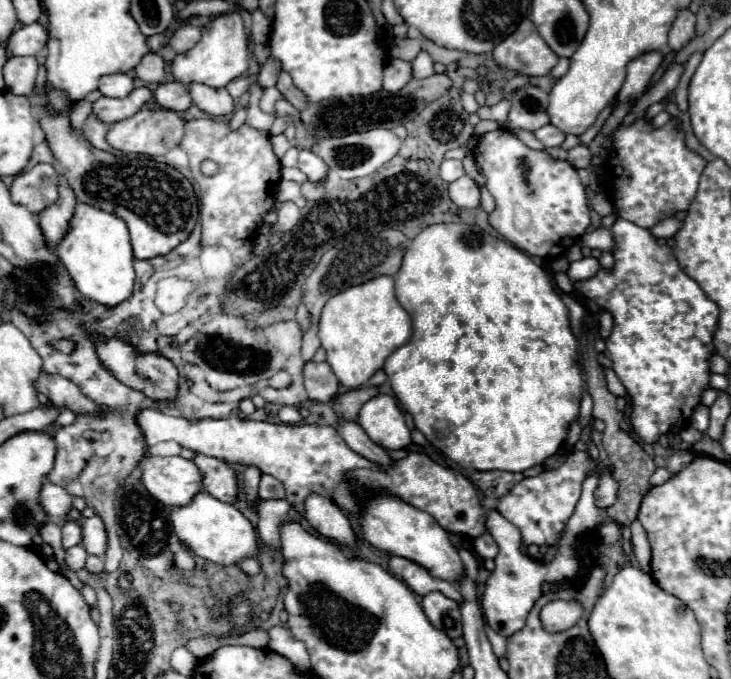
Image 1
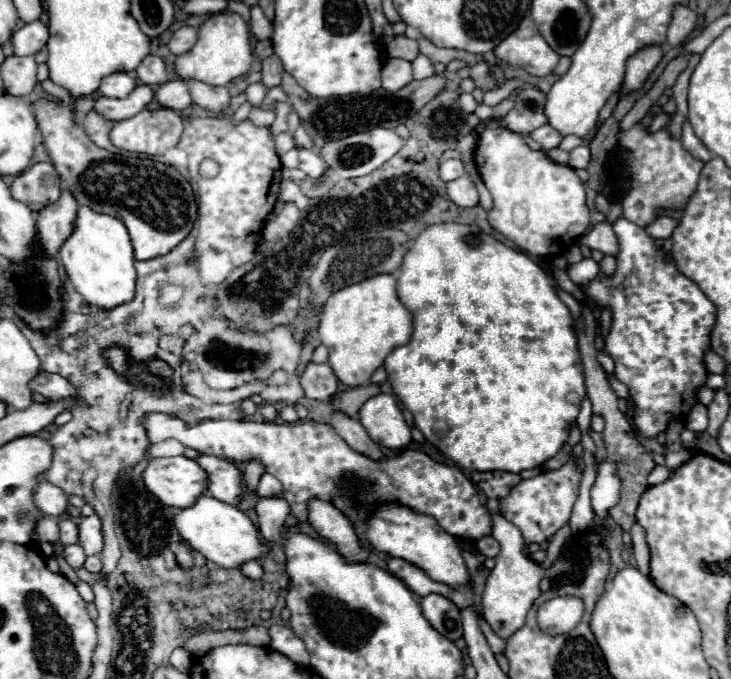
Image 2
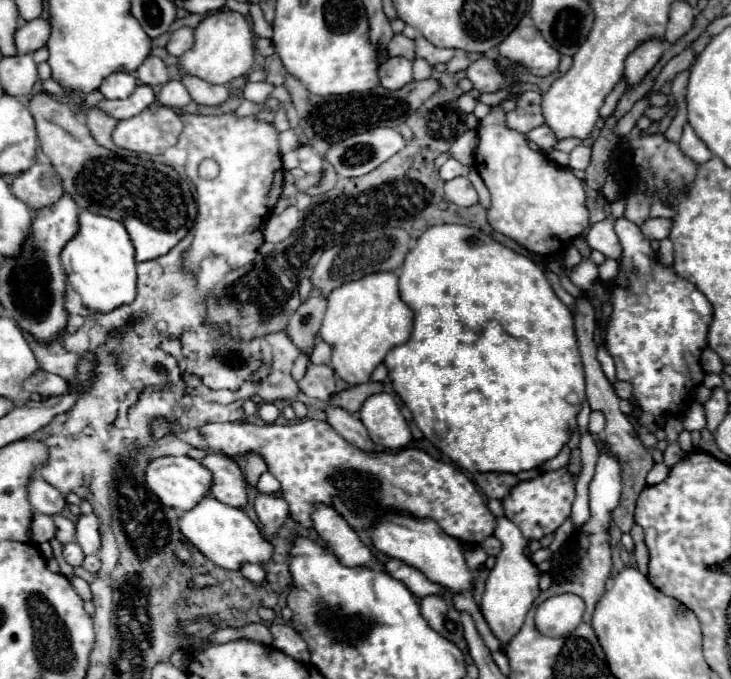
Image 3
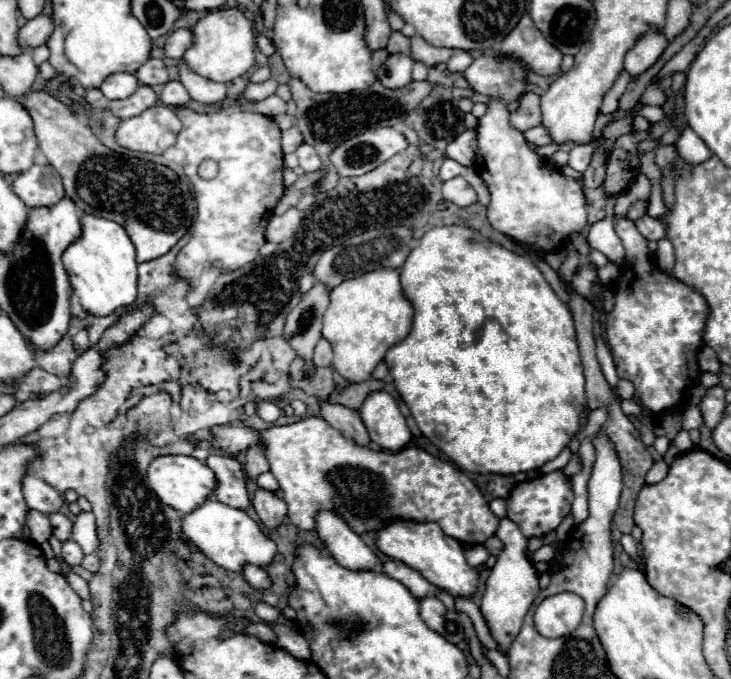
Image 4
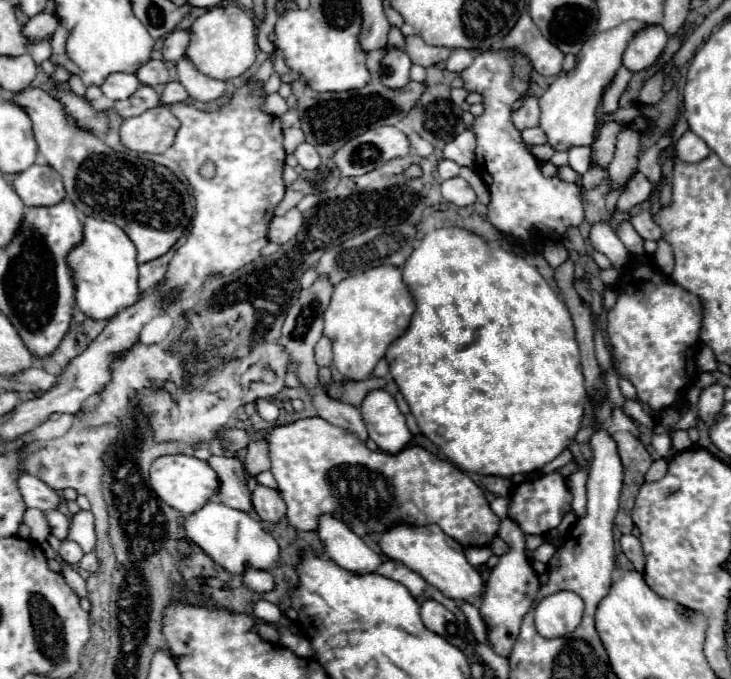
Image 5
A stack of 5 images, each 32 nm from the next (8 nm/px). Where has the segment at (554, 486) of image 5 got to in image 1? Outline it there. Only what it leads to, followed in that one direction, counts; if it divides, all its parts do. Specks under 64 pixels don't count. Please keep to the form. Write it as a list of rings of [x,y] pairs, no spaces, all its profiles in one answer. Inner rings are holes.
[[[572,452],[560,468],[524,478],[506,496],[498,498],[498,512],[522,532],[522,540],[526,544],[550,546],[556,542],[574,512],[576,500],[580,498],[580,480],[584,480],[584,472],[588,472],[588,454]]]

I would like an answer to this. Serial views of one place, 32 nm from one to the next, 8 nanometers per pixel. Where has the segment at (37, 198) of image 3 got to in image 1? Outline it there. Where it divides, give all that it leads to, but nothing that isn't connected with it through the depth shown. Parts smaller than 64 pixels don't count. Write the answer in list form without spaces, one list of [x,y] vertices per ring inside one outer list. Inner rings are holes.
[[[36,164],[34,168],[24,170],[14,178],[10,194],[12,200],[38,214],[48,204],[58,200],[58,172],[52,164]]]

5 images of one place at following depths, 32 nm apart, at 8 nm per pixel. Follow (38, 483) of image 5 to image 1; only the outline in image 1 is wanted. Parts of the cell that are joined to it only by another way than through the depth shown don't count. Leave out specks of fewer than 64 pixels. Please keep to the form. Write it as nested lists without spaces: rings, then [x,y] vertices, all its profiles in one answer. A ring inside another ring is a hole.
[[[44,482],[40,488],[40,496],[38,502],[42,506],[42,510],[52,516],[52,518],[64,518],[68,514],[68,510],[72,508],[72,494],[64,492],[64,488]]]

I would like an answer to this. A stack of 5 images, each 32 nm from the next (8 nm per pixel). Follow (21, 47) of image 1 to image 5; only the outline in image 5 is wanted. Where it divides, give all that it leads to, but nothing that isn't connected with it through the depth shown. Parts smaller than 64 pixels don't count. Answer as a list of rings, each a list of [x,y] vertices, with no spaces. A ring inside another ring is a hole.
[[[40,12],[28,20],[28,24],[24,26],[24,36],[30,42],[36,42],[40,38],[50,38],[56,28],[58,28],[58,16]]]

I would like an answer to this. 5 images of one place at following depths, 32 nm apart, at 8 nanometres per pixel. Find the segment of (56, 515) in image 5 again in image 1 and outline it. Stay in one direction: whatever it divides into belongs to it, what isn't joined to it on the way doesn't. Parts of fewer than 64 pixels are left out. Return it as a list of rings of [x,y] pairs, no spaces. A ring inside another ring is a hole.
[[[64,522],[62,526],[62,546],[70,548],[80,544],[80,524],[78,522]]]

